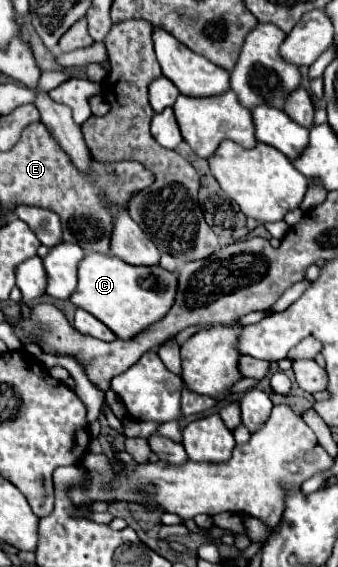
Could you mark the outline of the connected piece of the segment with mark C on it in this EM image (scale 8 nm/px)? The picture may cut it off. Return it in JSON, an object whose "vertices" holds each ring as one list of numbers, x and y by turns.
{"vertices":[[91,252,79,262,77,288,69,296,69,302,85,312,93,314,105,326,109,326,119,338,133,338,145,326,157,322,171,308,177,292,177,274,167,272,161,266,131,266,121,258]]}

